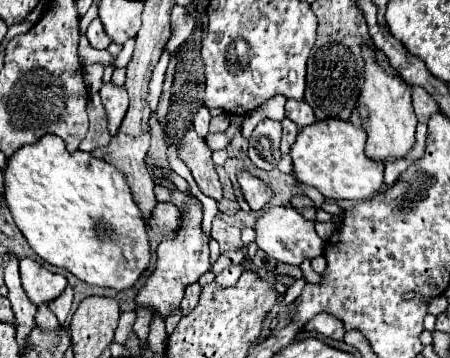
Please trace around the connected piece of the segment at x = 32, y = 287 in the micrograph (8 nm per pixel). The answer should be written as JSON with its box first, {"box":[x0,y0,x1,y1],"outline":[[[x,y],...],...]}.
{"box":[19,258,67,306],"outline":[[[21,258],[19,270],[21,270],[23,288],[37,306],[55,300],[67,286],[67,278],[63,274],[49,272],[47,268],[43,268],[39,262],[31,258]]]}

